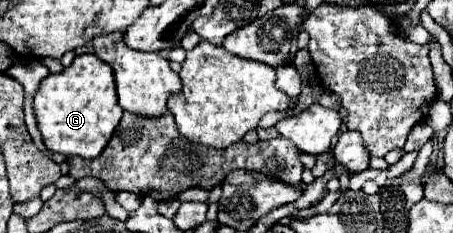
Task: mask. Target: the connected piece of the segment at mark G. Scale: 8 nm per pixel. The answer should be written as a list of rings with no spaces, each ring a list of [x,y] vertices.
[[[77,55],[71,63],[71,67],[63,69],[57,75],[49,75],[41,81],[35,97],[33,97],[33,113],[37,119],[37,127],[41,131],[43,143],[53,153],[63,153],[67,157],[79,155],[83,159],[95,159],[101,155],[105,145],[109,143],[113,129],[121,121],[123,109],[117,103],[115,95],[115,81],[113,81],[113,69],[97,59],[95,55]]]

